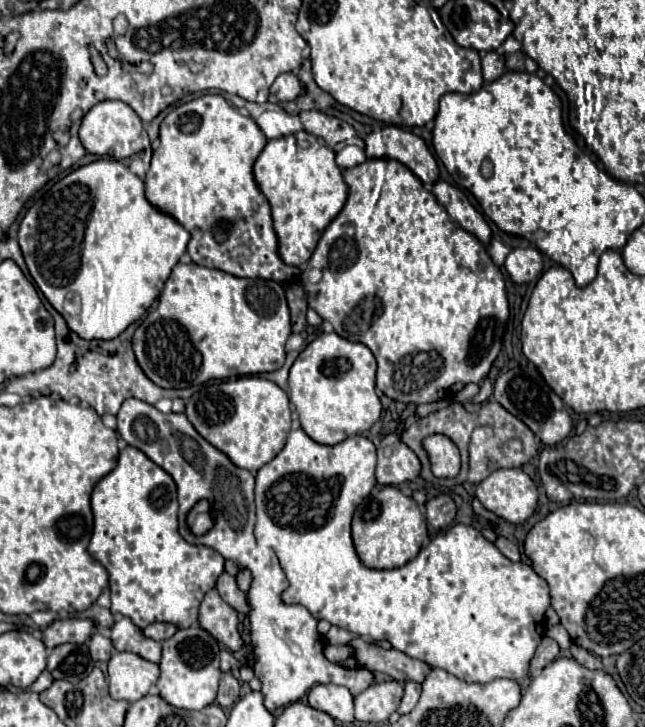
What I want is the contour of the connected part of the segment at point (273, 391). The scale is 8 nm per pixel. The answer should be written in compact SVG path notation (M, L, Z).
M238 377L204 385L188 399L186 417L208 443L250 473L256 473L282 451L290 431L288 395L276 383L262 377Z

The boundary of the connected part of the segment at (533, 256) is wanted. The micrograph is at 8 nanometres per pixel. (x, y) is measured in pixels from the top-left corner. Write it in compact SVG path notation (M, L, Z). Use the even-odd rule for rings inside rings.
M534 247L514 249L506 257L504 267L514 283L530 283L542 275L542 269L544 269L542 253Z

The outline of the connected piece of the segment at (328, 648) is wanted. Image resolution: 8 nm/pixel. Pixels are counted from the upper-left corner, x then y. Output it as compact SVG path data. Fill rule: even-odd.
M326 645L324 647L323 653L324 656L332 662L344 661L354 656L354 650L352 649L352 647L348 645L341 646Z

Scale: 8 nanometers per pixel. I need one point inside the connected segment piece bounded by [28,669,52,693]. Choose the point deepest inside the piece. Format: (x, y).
(44, 681)

